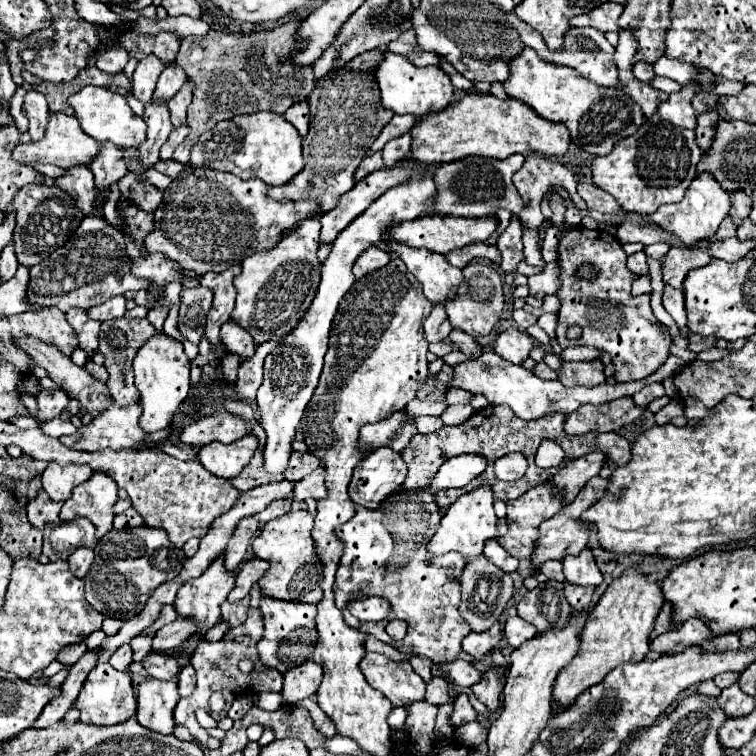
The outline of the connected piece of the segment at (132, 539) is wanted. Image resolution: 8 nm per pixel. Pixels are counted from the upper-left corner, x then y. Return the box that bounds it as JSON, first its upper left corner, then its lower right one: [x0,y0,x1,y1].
[84,528,184,620]

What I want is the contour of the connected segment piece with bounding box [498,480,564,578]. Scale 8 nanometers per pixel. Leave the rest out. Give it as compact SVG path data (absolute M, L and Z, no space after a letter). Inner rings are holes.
M548 480L548 484L538 484L536 488L530 488L528 492L524 492L524 496L516 498L516 500L508 500L506 502L508 506L508 514L506 514L506 520L508 520L508 532L506 536L500 536L498 542L514 556L520 560L520 566L518 566L518 574L520 576L532 576L532 560L528 560L528 556L532 556L532 548L536 548L536 532L538 532L538 526L548 520L550 516L554 516L562 506L564 506L564 500L560 494L554 492L554 484Z

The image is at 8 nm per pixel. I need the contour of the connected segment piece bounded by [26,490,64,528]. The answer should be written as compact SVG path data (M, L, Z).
M44 490L38 492L36 498L32 498L26 506L26 512L28 512L28 520L36 526L36 528L42 528L46 522L54 522L60 520L58 514L60 514L60 508L62 508L64 502L54 502L50 500L48 494L44 494Z

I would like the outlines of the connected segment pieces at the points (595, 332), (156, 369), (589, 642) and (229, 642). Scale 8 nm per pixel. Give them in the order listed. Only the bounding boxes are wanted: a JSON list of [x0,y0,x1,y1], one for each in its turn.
[[550,194,674,382],[134,332,190,432],[552,566,664,708],[174,608,282,750]]

